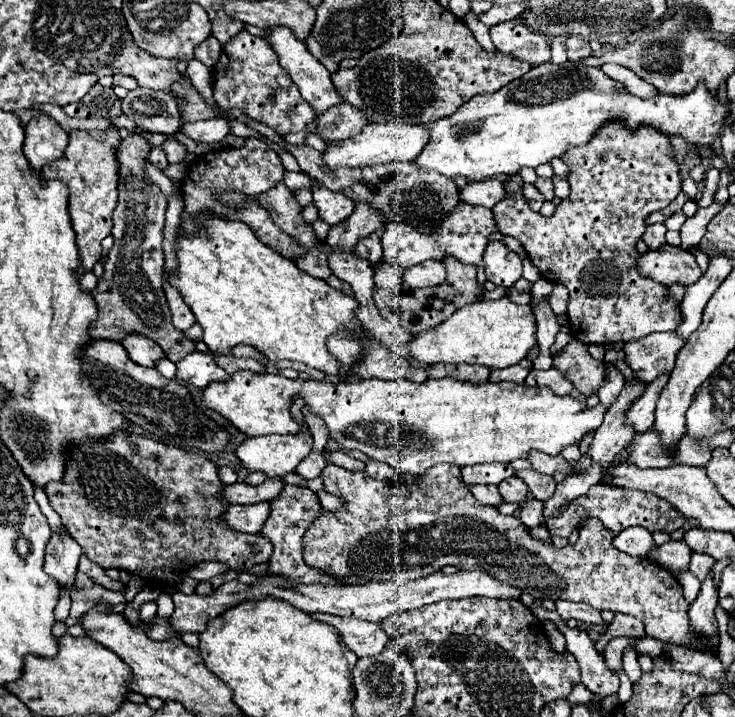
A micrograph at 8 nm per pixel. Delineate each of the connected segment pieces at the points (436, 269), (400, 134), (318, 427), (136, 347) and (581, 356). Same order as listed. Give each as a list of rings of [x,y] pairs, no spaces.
[[[428,260],[416,268],[408,268],[404,284],[410,288],[430,288],[442,284],[444,280],[446,280],[444,264],[436,260]]]
[[[386,122],[386,124],[368,124],[360,136],[344,140],[340,146],[328,146],[324,152],[324,162],[328,168],[338,166],[374,166],[386,162],[410,162],[414,160],[424,146],[428,144],[428,130],[422,124],[404,124],[404,122]]]
[[[304,406],[301,411],[306,418],[306,422],[313,438],[312,450],[314,452],[320,452],[328,442],[328,429],[324,421],[320,417],[314,415],[307,406]]]
[[[128,336],[122,346],[126,348],[130,360],[144,368],[154,368],[156,362],[164,356],[162,348],[158,344],[152,344],[152,340],[144,340],[144,336]]]
[[[572,340],[560,356],[554,356],[554,366],[562,370],[568,380],[572,380],[574,388],[584,396],[598,392],[604,380],[604,362],[594,360],[588,354],[588,346],[580,344],[580,340]]]

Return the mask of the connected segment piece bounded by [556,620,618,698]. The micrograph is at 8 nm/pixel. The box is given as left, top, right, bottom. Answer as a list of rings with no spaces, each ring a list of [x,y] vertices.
[[[560,620],[556,628],[566,636],[568,652],[574,654],[576,662],[580,664],[581,682],[588,690],[600,694],[602,698],[608,694],[616,694],[618,676],[606,668],[604,656],[594,650],[594,642],[590,640],[590,636],[580,628],[570,628],[564,620]]]

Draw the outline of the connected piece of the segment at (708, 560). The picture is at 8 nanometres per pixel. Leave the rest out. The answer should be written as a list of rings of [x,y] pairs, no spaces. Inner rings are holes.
[[[692,552],[690,554],[690,564],[688,564],[688,570],[692,574],[698,576],[698,580],[704,580],[708,576],[708,572],[712,570],[716,560],[712,560],[712,556],[704,556],[700,552]]]

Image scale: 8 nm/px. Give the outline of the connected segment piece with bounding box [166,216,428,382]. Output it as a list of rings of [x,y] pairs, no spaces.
[[[216,216],[204,218],[204,222],[206,230],[192,238],[178,232],[178,272],[166,274],[166,278],[180,288],[180,294],[204,330],[204,342],[210,352],[226,356],[232,354],[234,346],[246,344],[262,352],[268,362],[294,360],[340,376],[340,362],[328,352],[326,340],[344,330],[362,344],[362,356],[354,366],[358,378],[428,380],[424,368],[410,366],[406,358],[386,348],[380,340],[360,336],[360,322],[354,314],[358,304],[352,296],[334,290],[320,278],[308,276],[294,262],[264,246],[250,226]]]

